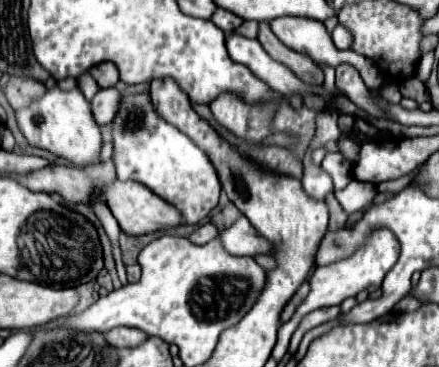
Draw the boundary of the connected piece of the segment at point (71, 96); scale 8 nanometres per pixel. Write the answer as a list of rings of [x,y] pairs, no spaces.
[[[59,87],[47,89],[47,93],[33,105],[17,111],[17,123],[29,145],[47,149],[55,157],[67,159],[73,165],[97,165],[101,153],[101,131],[93,119],[91,105],[83,97],[81,89],[61,91]]]

